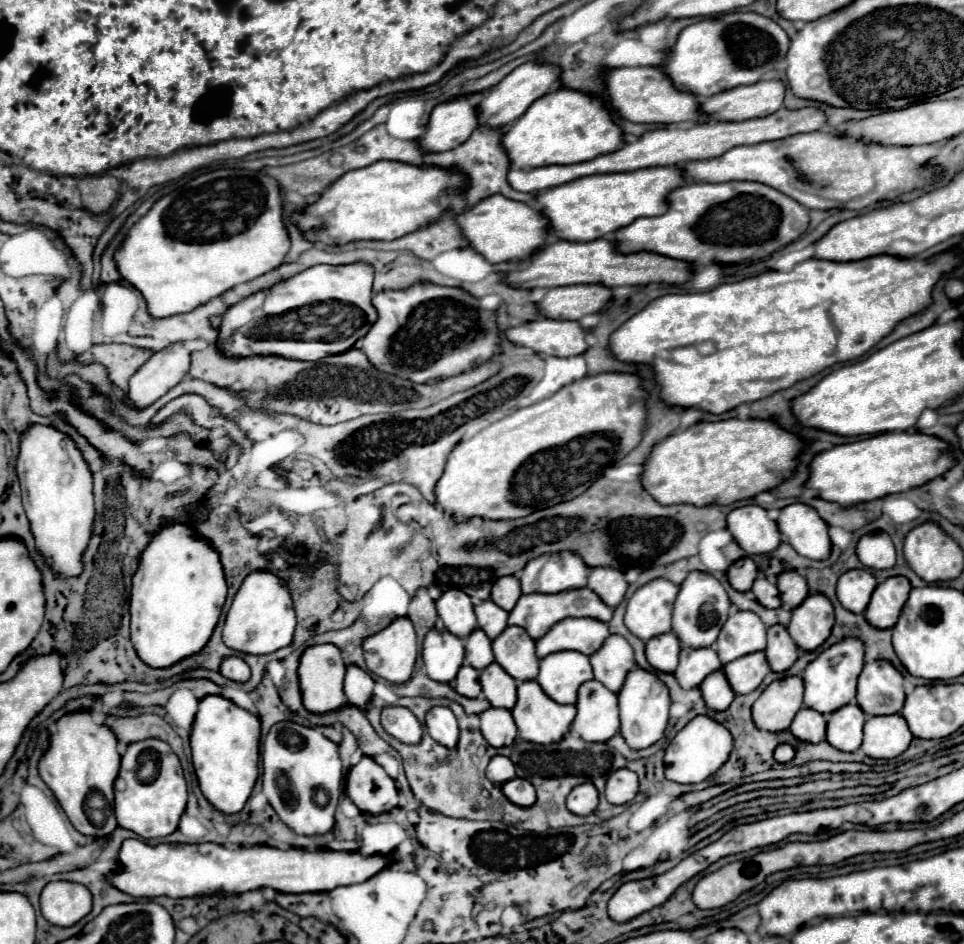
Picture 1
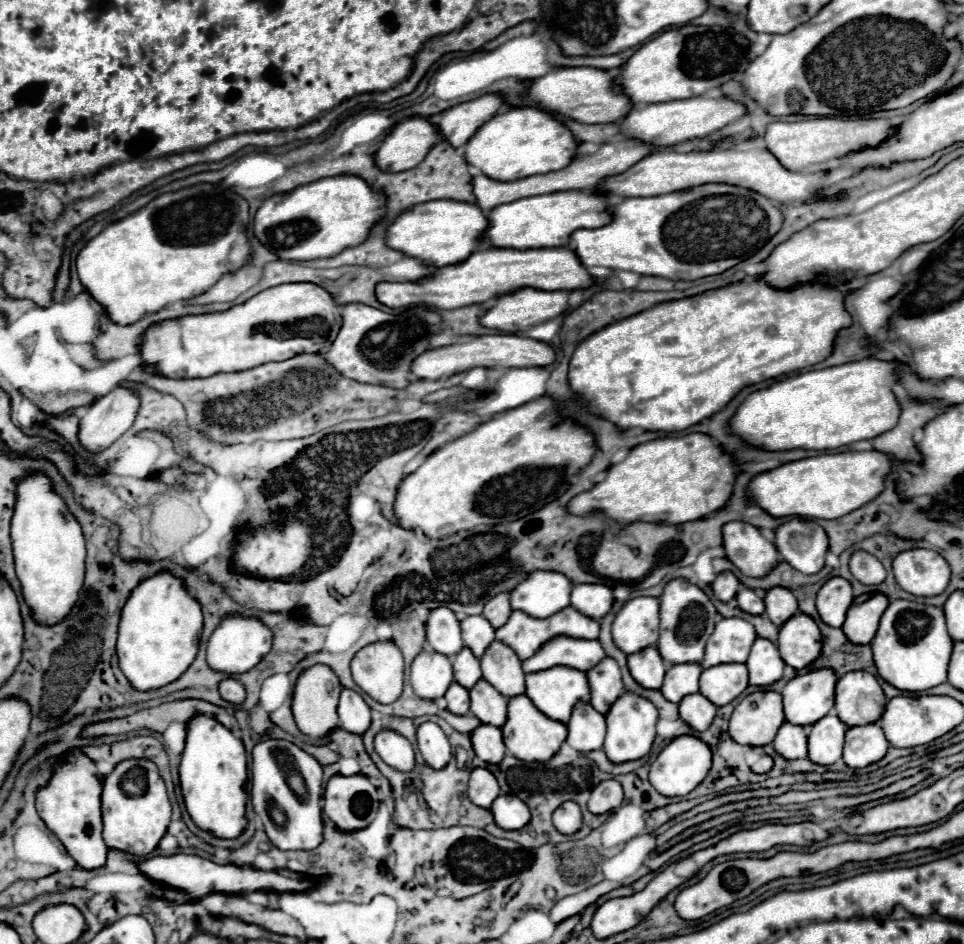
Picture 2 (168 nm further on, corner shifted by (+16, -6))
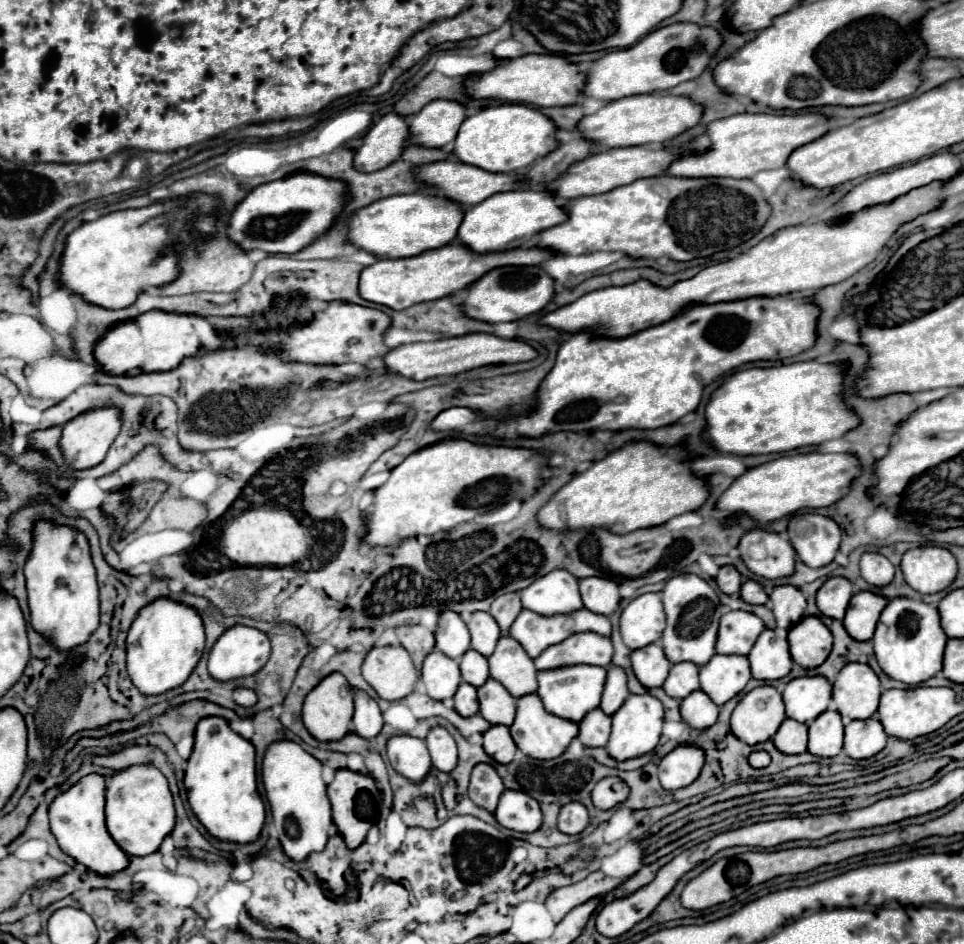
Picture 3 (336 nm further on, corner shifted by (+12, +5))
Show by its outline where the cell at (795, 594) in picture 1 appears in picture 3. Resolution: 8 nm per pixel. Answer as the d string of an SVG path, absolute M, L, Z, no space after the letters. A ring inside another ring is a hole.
M778 585L770 593L772 601L772 611L778 623L778 629L790 629L796 625L796 621L802 619L804 609L806 609L806 599L802 591L794 585Z

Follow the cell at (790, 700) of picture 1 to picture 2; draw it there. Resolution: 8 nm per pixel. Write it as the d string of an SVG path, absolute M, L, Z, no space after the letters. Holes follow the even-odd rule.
M776 692L748 694L730 716L730 736L744 746L766 746L784 722L782 696Z

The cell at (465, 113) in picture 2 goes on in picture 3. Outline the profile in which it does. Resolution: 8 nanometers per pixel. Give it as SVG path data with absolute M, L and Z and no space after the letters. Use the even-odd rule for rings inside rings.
M432 101L420 113L408 117L410 145L444 147L456 139L460 125L466 119L466 107L458 101Z

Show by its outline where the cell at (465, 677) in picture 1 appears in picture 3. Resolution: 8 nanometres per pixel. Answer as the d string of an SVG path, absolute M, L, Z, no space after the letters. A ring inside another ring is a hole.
M462 683L454 695L454 707L462 717L470 717L478 713L478 699L476 699L476 687Z

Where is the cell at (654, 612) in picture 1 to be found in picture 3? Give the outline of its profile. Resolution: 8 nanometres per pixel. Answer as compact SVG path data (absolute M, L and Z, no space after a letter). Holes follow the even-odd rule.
M644 593L622 611L620 635L630 649L640 649L662 637L664 621L660 593Z

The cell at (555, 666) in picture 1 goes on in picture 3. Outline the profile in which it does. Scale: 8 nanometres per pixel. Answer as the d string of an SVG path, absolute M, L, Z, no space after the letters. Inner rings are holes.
M570 665L570 667L560 667L560 669L548 669L538 673L538 695L546 707L546 711L570 719L574 723L588 713L588 709L596 709L600 705L602 689L606 681L606 669L600 669L596 665Z

